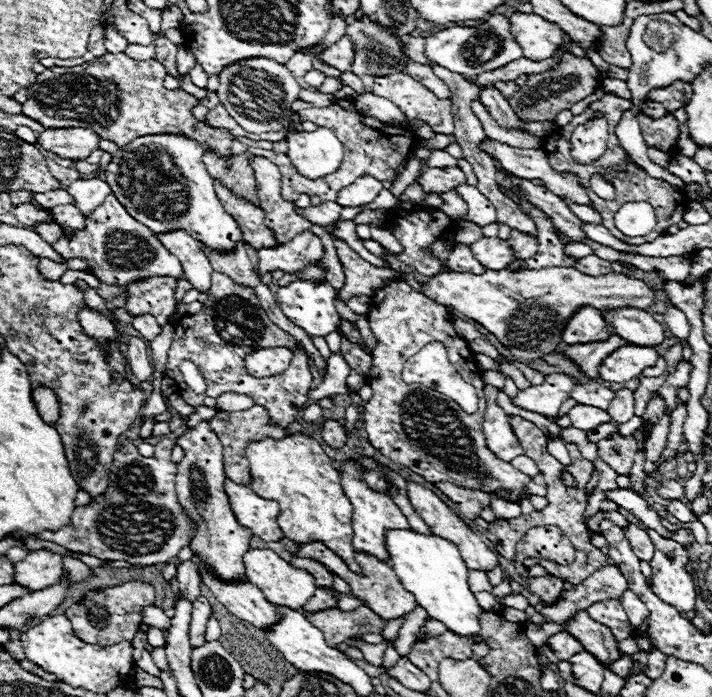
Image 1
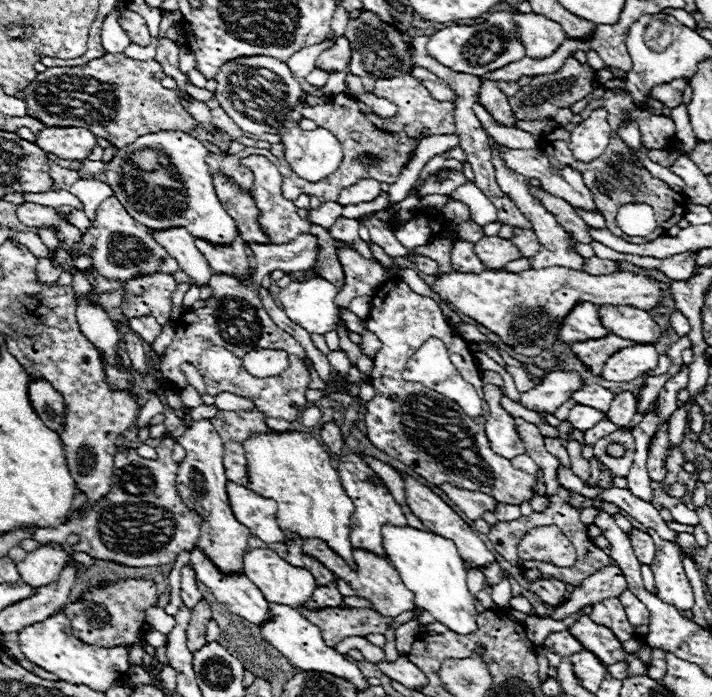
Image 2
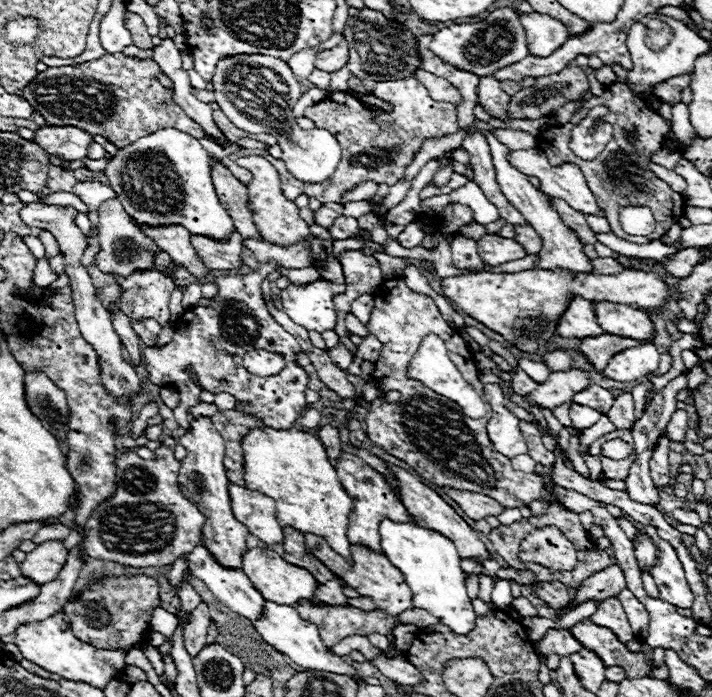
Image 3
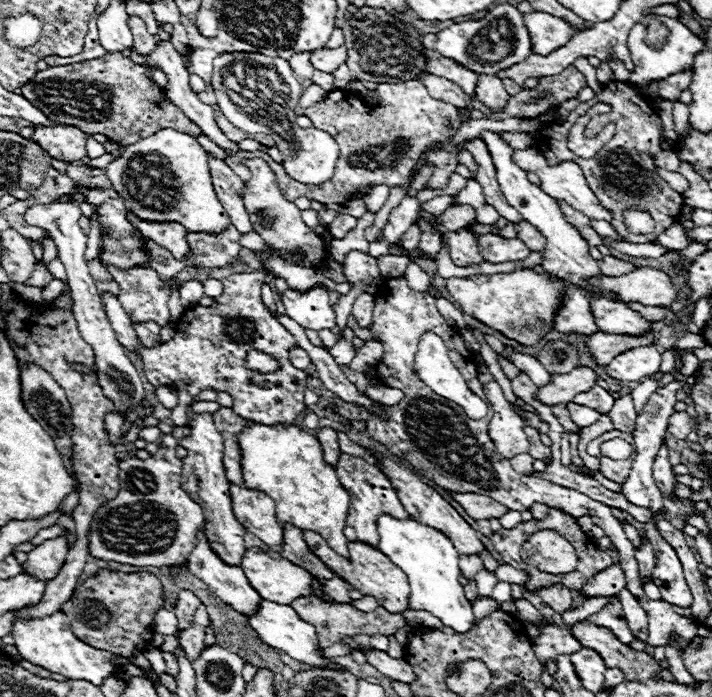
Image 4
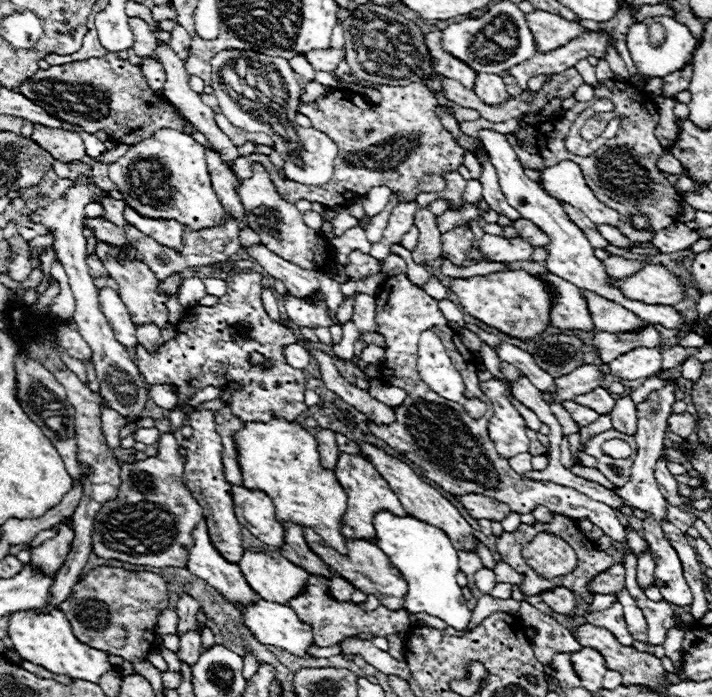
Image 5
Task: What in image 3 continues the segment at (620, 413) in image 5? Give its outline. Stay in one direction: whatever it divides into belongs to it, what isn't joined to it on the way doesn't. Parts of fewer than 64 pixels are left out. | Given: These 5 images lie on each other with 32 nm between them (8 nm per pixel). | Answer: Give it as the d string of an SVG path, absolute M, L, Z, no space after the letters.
M624 392L614 398L610 412L606 414L610 422L620 430L632 430L634 424L634 398L630 392Z

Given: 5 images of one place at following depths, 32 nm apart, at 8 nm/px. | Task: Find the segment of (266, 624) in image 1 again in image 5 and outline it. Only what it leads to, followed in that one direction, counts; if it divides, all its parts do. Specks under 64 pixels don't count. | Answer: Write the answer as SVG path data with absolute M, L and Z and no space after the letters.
M204 520L194 530L194 546L188 554L186 568L192 574L200 576L204 582L208 582L214 590L218 590L236 608L248 606L260 598L244 580L244 574L238 564L226 562L210 544Z

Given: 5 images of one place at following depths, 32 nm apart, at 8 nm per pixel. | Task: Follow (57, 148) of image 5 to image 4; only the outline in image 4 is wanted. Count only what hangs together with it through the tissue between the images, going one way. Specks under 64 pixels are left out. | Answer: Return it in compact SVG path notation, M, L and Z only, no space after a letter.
M36 126L32 140L62 162L82 160L86 156L86 134L74 126Z

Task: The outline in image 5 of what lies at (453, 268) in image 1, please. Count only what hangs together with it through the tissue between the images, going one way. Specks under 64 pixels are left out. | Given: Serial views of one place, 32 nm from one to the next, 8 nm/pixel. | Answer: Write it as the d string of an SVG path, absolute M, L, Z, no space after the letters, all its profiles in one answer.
M460 226L442 234L442 252L456 266L462 266L468 258L480 258L480 252L474 248L474 234L470 226Z

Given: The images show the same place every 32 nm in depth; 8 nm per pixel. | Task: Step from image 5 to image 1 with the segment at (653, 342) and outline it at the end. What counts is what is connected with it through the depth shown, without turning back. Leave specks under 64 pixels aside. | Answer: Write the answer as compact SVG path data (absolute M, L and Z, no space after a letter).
M610 336L606 342L592 342L592 344L576 344L576 346L568 346L564 350L564 356L570 358L584 376L588 378L598 378L598 366L602 364L602 360L614 352L616 348L628 344L626 340L618 338L618 336Z

